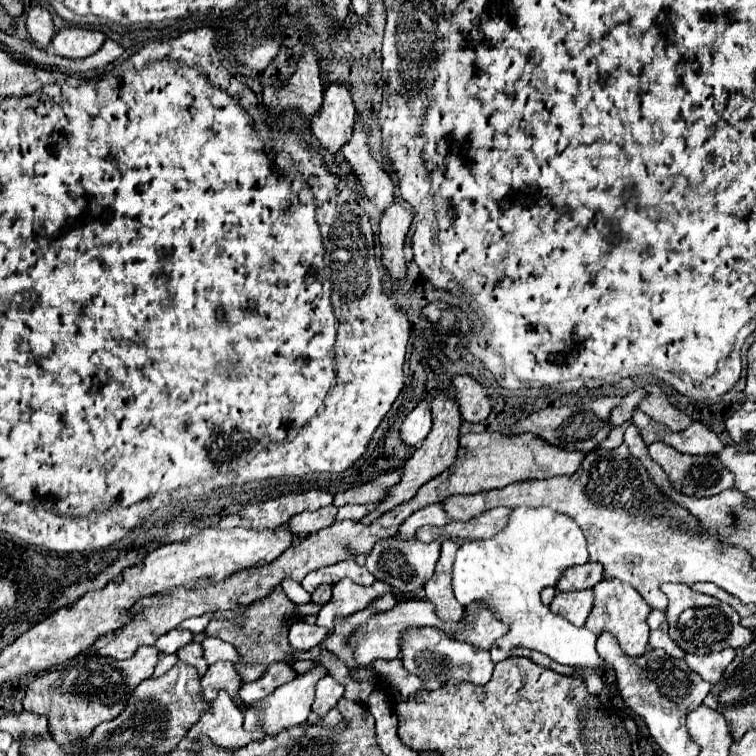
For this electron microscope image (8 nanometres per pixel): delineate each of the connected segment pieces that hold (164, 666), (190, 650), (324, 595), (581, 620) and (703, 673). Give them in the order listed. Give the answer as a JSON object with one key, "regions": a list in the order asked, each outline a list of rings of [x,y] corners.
{"regions":[[[[160,653],[160,657],[158,657],[158,667],[156,667],[154,675],[156,675],[156,677],[163,675],[172,665],[176,665],[176,663],[178,663],[176,655],[164,655],[164,653]]],[[[190,643],[190,645],[182,647],[182,649],[178,651],[178,657],[180,657],[180,661],[194,665],[200,675],[204,675],[204,671],[208,669],[208,663],[206,663],[206,659],[204,659],[202,643]]],[[[322,584],[314,593],[312,593],[312,601],[322,605],[322,603],[328,603],[328,599],[332,597],[332,586],[328,584]]],[[[570,591],[570,593],[556,593],[554,601],[550,603],[550,609],[554,615],[560,615],[568,619],[576,627],[584,627],[586,617],[592,609],[592,591]]],[[[724,649],[720,653],[710,653],[710,655],[686,655],[686,663],[706,681],[716,683],[724,669],[730,665],[730,661],[736,657],[736,649]]]]}

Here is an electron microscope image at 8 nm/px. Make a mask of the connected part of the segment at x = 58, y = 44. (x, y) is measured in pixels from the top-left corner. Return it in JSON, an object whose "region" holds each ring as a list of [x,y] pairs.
{"region":[[[66,27],[58,31],[58,35],[52,41],[54,53],[68,57],[68,59],[80,59],[96,53],[106,41],[106,35],[92,29],[82,27]]]}

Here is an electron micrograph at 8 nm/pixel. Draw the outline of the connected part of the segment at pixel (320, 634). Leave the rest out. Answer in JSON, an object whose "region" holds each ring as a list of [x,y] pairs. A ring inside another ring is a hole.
{"region":[[[292,623],[290,625],[290,645],[298,651],[308,651],[320,645],[328,637],[328,631],[318,625],[308,623]]]}

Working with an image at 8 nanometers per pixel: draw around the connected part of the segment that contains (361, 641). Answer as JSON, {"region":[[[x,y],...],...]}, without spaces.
{"region":[[[418,599],[400,601],[392,609],[372,615],[372,619],[368,619],[368,623],[364,623],[364,627],[358,627],[352,633],[352,637],[348,639],[348,647],[354,647],[354,659],[360,665],[370,665],[376,659],[396,659],[400,655],[400,637],[408,627],[436,627],[446,633],[452,633],[452,631],[464,629],[464,621],[460,621],[460,623],[440,621],[432,609],[432,603],[428,603],[428,601],[418,601]]]}

